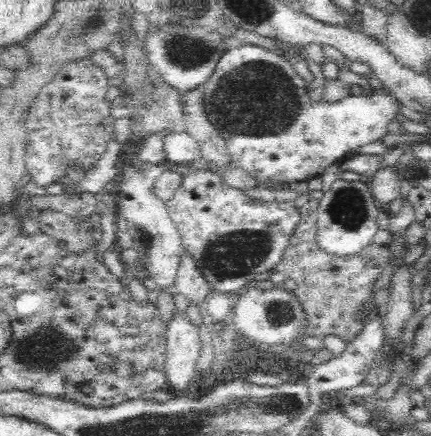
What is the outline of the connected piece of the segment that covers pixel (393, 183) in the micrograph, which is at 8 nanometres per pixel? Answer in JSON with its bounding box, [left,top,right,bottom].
[367,166,402,211]

